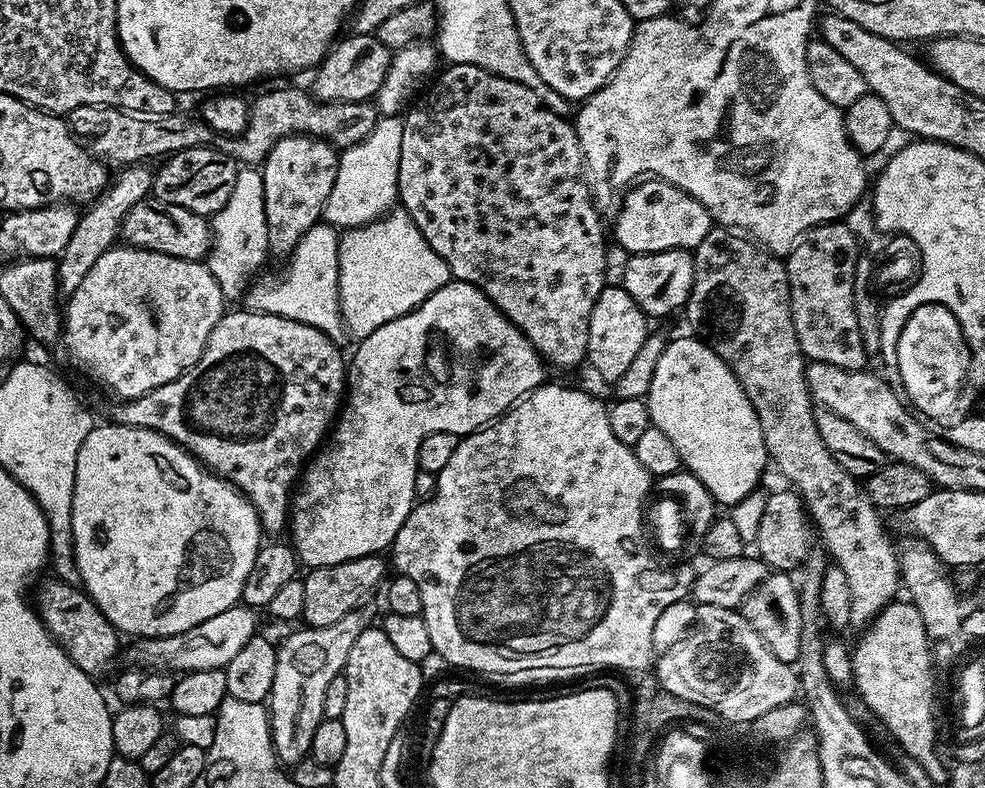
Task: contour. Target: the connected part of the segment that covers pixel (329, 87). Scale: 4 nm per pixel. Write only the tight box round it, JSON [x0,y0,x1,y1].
[310,34,393,102]

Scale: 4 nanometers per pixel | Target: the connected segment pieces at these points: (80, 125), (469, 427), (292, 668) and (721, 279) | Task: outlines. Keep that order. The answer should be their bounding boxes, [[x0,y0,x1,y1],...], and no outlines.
[[67,104,214,166],[290,278,546,570],[276,607,370,760],[686,226,901,630]]

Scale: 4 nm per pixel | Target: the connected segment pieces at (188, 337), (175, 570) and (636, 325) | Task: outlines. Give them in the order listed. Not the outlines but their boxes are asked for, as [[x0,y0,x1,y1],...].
[[62,246,226,401],[72,422,262,638],[587,286,650,382]]

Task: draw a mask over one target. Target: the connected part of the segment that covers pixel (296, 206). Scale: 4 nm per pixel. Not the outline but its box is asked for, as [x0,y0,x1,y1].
[262,136,339,257]

